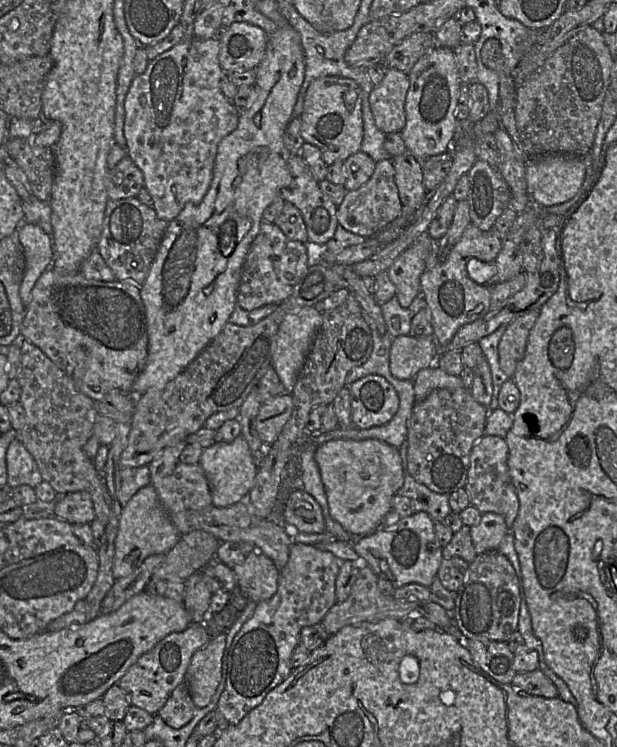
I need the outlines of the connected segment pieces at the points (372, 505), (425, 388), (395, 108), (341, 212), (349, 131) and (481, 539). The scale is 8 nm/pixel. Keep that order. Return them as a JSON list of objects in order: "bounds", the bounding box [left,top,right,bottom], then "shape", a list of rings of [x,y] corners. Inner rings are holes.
[{"bounds":[315,439,404,537],"shape":[[[335,439],[315,451],[329,513],[350,534],[365,537],[380,527],[391,501],[404,483],[398,448],[377,439]]]},{"bounds":[413,362,462,403],"shape":[[[437,362],[420,370],[413,379],[415,403],[424,400],[434,389],[462,388],[460,376],[453,376],[441,370]]]},{"bounds":[369,69,409,134],"shape":[[[385,69],[382,81],[373,87],[369,105],[377,128],[384,134],[400,133],[405,127],[405,98],[409,88],[408,75]]]},{"bounds":[337,159,402,238],"shape":[[[384,159],[376,162],[370,179],[357,190],[346,192],[343,202],[337,207],[338,223],[347,231],[369,238],[375,236],[400,216],[402,213],[402,204],[399,198],[398,188],[395,184],[394,174],[395,170],[391,160]]]},{"bounds":[300,76,363,166],"shape":[[[336,76],[313,80],[306,91],[300,117],[302,138],[319,148],[327,166],[360,151],[363,141],[362,90],[354,80]]]},{"bounds":[471,512,508,553],"shape":[[[493,512],[483,513],[479,524],[471,527],[471,537],[476,553],[497,550],[507,533],[508,528],[502,515]]]}]

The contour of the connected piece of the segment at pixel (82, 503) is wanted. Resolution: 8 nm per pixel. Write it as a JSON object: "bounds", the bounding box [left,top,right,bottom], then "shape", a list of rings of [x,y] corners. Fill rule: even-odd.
{"bounds":[53,491,96,525],"shape":[[[79,491],[59,496],[53,516],[65,520],[71,525],[90,524],[96,519],[90,493]]]}

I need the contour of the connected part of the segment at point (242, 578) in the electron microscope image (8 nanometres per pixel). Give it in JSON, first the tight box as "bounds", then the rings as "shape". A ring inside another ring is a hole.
{"bounds":[232,551,279,603],"shape":[[[253,551],[246,555],[242,564],[232,570],[236,576],[236,586],[250,601],[259,603],[270,599],[278,589],[279,569],[264,554]]]}

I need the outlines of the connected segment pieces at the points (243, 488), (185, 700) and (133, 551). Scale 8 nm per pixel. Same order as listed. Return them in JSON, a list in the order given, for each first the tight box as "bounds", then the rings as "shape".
[{"bounds":[198,435,257,508],"shape":[[[239,435],[230,443],[214,443],[203,449],[198,464],[208,480],[212,505],[215,507],[224,508],[245,500],[253,487],[257,461],[242,435]]]},{"bounds":[158,682,195,729],"shape":[[[182,682],[172,691],[158,715],[171,728],[180,729],[190,722],[195,711],[188,685]]]},{"bounds":[112,484,180,579],"shape":[[[149,484],[142,487],[121,510],[118,532],[114,541],[112,570],[114,579],[129,576],[151,555],[166,554],[175,546],[180,536],[153,485]]]}]

